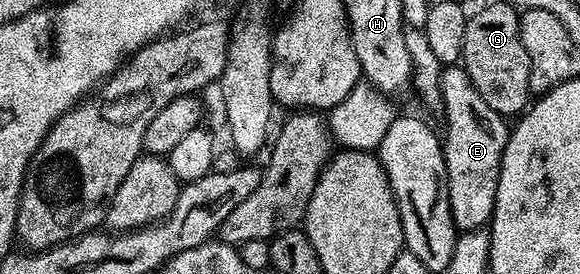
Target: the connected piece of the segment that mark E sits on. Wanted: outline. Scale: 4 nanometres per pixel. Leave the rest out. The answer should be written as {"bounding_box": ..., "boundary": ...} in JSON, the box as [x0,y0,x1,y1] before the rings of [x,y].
{"bounding_box":[440,64,508,233],"boundary":[[[461,64],[443,68],[440,91],[442,113],[444,118],[446,117],[442,154],[446,160],[448,201],[452,207],[454,228],[467,233],[489,226],[494,215],[496,187],[508,136],[508,121],[496,111],[492,111],[488,103],[484,103],[480,91],[476,91],[472,79]]]}

